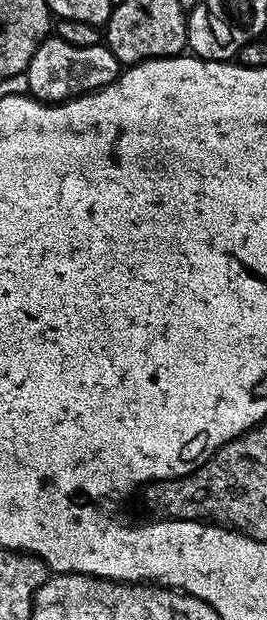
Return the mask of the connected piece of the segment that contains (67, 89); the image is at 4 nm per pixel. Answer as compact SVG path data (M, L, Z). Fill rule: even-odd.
M53 34L42 40L35 54L31 54L31 62L25 67L24 74L29 83L28 95L47 104L59 104L75 96L99 91L116 80L122 71L123 65L117 61L115 54L111 54L108 44L72 44Z

